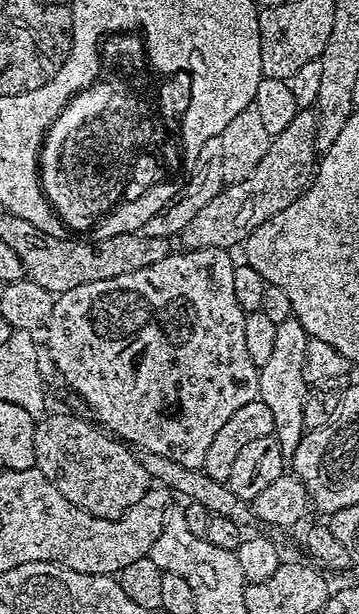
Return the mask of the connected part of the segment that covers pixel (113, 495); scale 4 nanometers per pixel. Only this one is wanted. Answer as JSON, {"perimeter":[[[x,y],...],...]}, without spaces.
{"perimeter":[[[49,413],[37,420],[36,468],[63,493],[63,497],[67,497],[67,501],[71,501],[71,505],[100,519],[119,519],[151,489],[151,480],[147,469],[143,469],[126,444],[106,433],[96,422],[86,419]]]}

